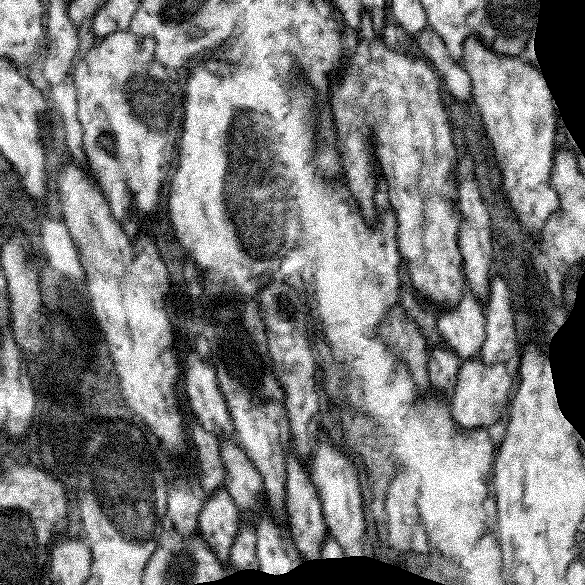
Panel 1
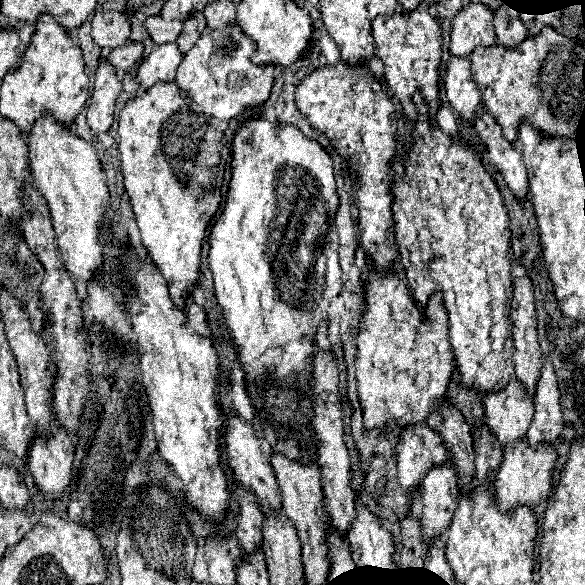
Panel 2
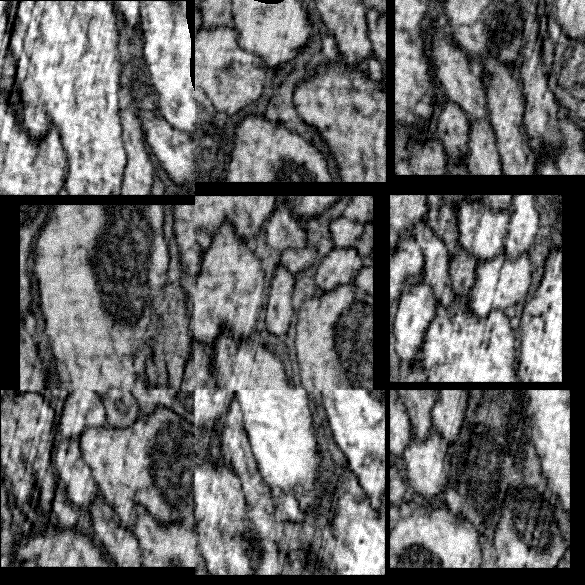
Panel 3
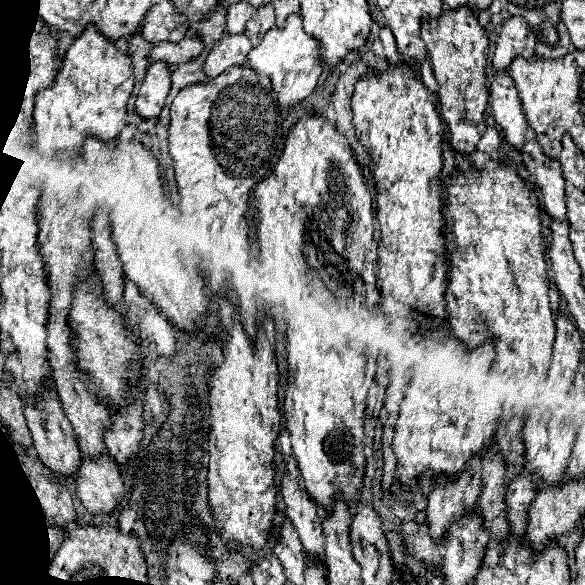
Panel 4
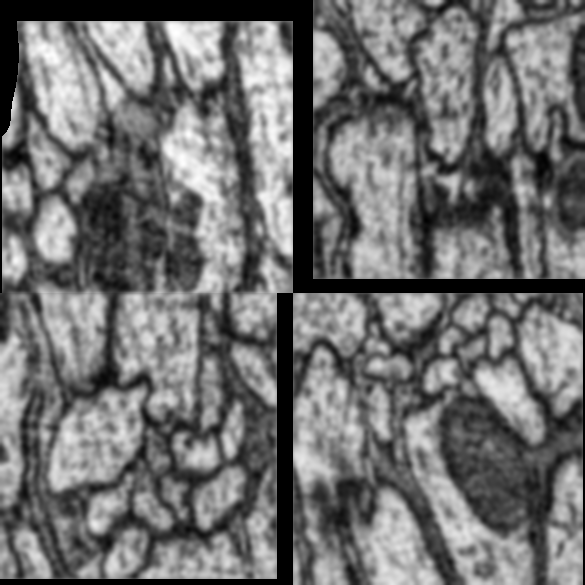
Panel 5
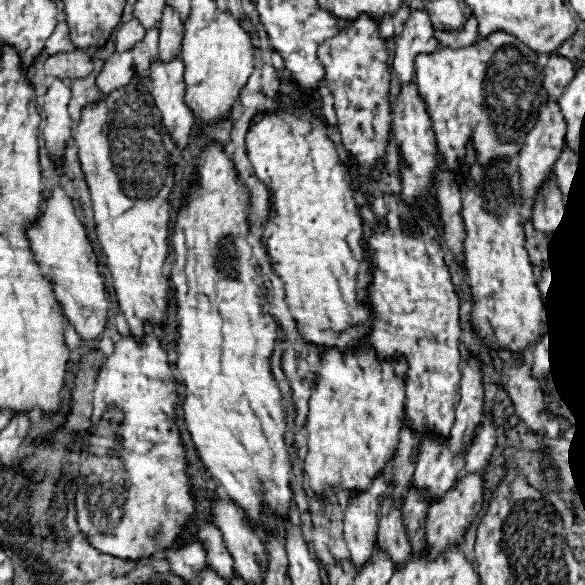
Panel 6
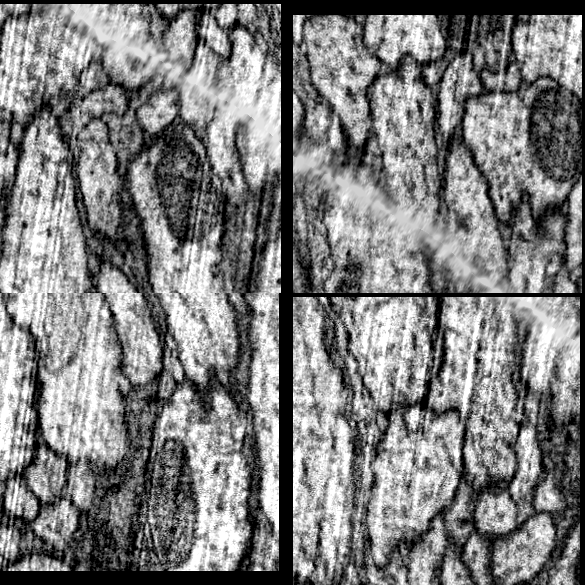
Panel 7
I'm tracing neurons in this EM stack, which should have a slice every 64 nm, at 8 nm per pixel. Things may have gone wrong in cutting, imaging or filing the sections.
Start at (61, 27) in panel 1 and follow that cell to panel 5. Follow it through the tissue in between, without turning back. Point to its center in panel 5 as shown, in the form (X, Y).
(379, 405)

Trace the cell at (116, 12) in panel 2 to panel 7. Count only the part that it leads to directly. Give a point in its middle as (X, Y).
(94, 79)

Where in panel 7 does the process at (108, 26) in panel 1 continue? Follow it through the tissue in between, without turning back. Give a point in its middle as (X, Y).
(163, 109)

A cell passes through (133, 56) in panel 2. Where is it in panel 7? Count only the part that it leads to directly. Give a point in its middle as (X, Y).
(113, 99)

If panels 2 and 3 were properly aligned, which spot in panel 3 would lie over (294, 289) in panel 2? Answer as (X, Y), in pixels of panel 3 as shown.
(119, 298)

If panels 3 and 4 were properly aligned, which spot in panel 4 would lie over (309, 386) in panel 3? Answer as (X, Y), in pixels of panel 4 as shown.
(177, 152)

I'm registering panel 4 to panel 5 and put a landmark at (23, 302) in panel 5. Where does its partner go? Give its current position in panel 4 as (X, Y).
(360, 291)

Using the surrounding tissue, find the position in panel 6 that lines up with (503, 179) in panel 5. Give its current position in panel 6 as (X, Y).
(424, 168)

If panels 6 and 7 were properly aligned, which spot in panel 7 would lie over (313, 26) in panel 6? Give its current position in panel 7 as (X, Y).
(359, 60)

